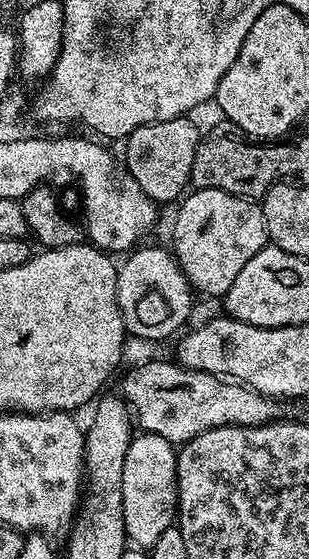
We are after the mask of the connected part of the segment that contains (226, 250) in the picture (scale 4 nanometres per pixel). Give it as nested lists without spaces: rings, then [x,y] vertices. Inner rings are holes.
[[[202,188],[185,193],[176,208],[176,223],[172,226],[170,250],[176,263],[188,277],[188,285],[192,287],[193,291],[200,293],[201,290],[204,294],[217,294],[217,296],[227,294],[230,284],[234,284],[238,272],[242,272],[242,268],[246,268],[247,262],[254,260],[254,256],[262,247],[269,245],[264,207],[259,201],[234,196],[230,192],[222,192],[218,188]]]

